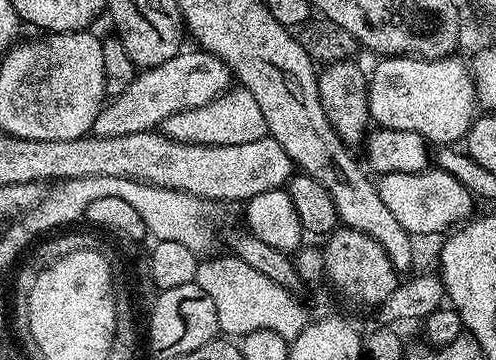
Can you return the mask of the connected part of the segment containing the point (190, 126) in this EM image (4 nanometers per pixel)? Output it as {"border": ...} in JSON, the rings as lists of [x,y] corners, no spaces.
{"border":[[[233,87],[203,107],[186,109],[183,113],[171,115],[165,120],[163,132],[172,141],[192,145],[234,145],[251,143],[266,136],[267,130],[263,111],[259,111],[259,103],[255,103],[255,95],[251,95],[251,91],[246,89]]]}

